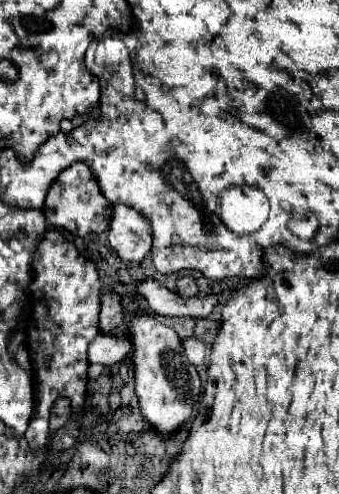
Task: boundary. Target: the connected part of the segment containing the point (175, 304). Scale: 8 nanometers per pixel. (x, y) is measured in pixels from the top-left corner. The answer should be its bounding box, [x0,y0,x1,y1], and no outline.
[137,279,217,317]

